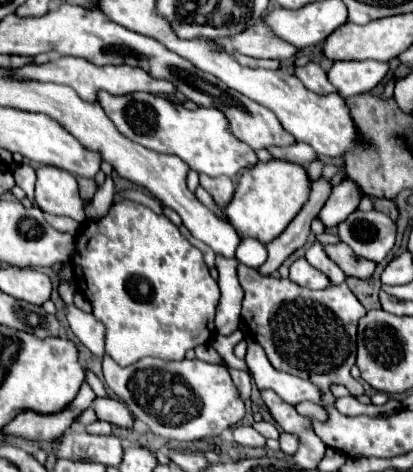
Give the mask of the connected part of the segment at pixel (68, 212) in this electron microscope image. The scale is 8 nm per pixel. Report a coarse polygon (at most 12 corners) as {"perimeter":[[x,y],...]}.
{"perimeter":[[38,166],[34,200],[42,212],[86,220],[70,172]]}

